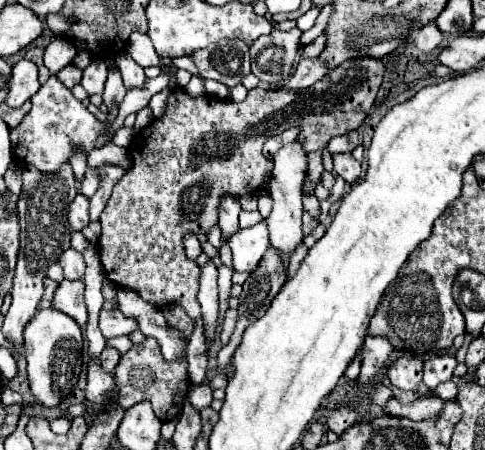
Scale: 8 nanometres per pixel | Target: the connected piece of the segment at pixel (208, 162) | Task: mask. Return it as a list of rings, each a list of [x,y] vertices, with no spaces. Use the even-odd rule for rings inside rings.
[[[358,57],[358,61],[344,61],[336,69],[332,69],[326,79],[326,89],[252,89],[242,103],[234,101],[214,101],[210,95],[190,97],[184,89],[174,89],[168,97],[168,107],[162,119],[152,121],[146,129],[136,133],[130,143],[132,169],[116,183],[110,201],[106,203],[100,223],[102,235],[98,239],[100,261],[106,271],[106,277],[118,285],[134,289],[144,301],[162,307],[168,303],[178,303],[186,309],[186,313],[194,321],[196,339],[190,339],[186,345],[188,359],[188,377],[194,385],[204,381],[204,373],[208,367],[206,357],[206,339],[204,339],[204,323],[200,315],[200,305],[196,301],[196,291],[200,278],[200,267],[196,261],[186,257],[184,251],[184,235],[186,233],[208,233],[214,225],[218,225],[218,207],[220,199],[226,195],[242,197],[242,195],[260,195],[262,185],[272,173],[272,159],[266,159],[262,153],[262,145],[274,137],[284,133],[290,127],[298,127],[298,141],[302,141],[302,149],[314,151],[318,147],[326,147],[330,137],[344,135],[358,125],[368,115],[378,87],[382,83],[382,59],[374,57]]]

